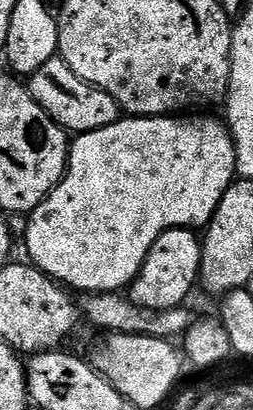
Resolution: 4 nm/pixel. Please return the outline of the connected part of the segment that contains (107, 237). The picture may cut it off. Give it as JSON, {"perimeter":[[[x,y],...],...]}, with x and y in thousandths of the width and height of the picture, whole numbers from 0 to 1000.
{"perimeter":[[[826,280],[482,285],[387,320],[308,327],[285,341],[273,405],[241,444],[134,515],[111,517],[91,580],[130,649],[304,715],[478,715],[553,671],[597,598],[644,568],[696,554],[822,554],[881,471],[937,427],[921,327],[877,293],[870,300]]]}

